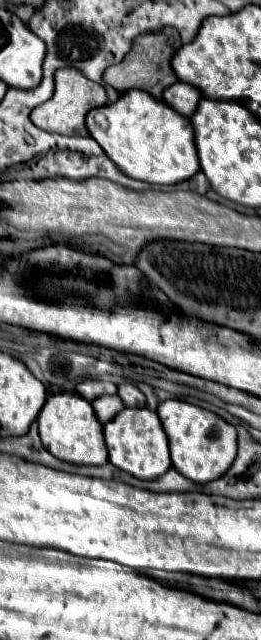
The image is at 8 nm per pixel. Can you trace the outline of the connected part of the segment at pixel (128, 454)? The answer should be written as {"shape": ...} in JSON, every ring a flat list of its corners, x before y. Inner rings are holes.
{"shape":[[148,407,122,409,112,421,108,421,104,425,104,437,106,437,110,463,114,463,118,469,122,469,138,479,156,479,172,467,168,439,162,429,162,421,160,421,158,413,150,411]]}

